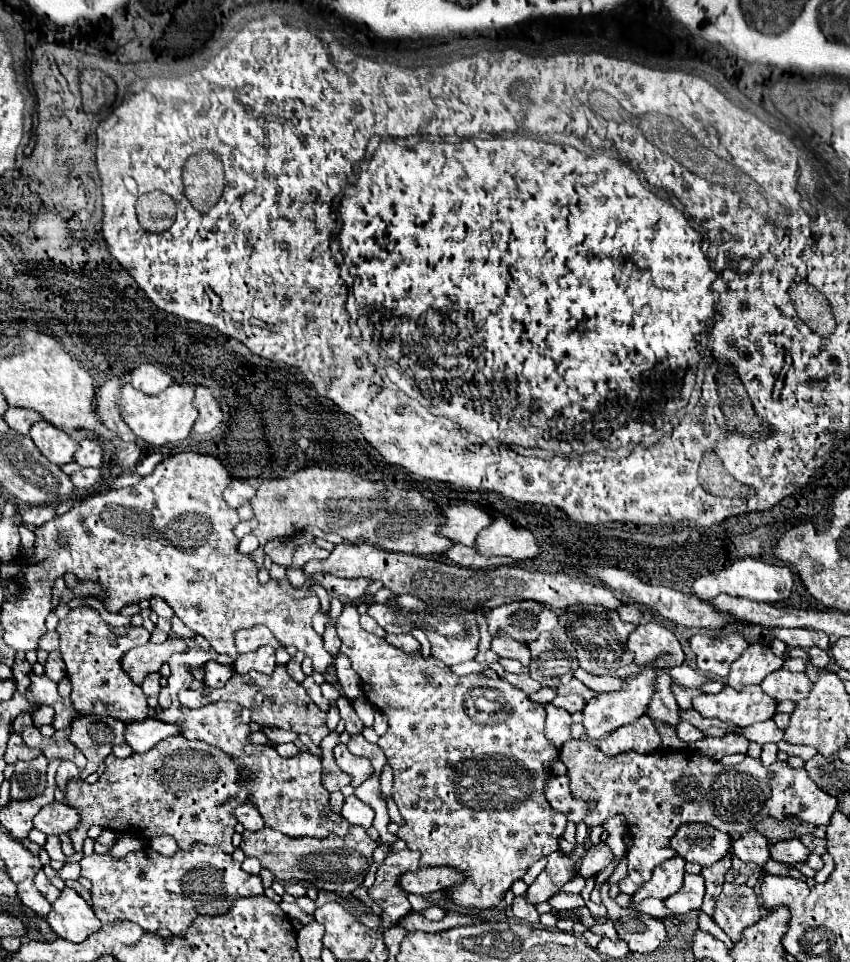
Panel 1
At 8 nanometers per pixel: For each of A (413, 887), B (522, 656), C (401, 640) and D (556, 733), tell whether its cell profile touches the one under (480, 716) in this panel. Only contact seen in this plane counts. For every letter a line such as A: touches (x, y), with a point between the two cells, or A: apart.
A: touches (448, 868)
B: apart
C: touches (400, 649)
D: touches (544, 731)

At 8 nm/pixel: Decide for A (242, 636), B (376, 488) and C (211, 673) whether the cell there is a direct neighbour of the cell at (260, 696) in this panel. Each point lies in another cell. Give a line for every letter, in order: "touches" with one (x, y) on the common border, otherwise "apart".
A: apart
B: apart
C: touches (220, 687)

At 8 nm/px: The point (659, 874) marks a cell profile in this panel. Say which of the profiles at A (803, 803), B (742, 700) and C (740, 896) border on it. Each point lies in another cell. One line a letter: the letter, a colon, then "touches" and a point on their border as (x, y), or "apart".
A: touches (651, 873)
B: apart
C: apart

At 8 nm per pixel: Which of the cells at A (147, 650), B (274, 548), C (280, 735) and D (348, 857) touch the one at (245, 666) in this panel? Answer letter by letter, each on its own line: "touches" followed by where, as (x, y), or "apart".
A: apart
B: apart
C: apart
D: apart

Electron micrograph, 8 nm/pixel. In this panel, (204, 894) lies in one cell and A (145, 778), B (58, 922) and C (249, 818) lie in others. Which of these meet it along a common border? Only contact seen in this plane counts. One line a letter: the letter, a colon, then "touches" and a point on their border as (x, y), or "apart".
A: touches (207, 845)
B: touches (95, 915)
C: apart

